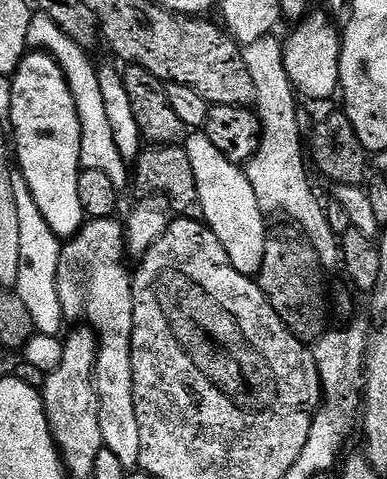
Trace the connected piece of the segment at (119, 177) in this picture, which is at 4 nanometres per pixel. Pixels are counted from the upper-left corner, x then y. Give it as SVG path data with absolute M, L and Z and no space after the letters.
M40 25L33 26L30 43L37 52L52 56L70 85L70 93L74 97L74 105L78 109L78 117L82 125L81 168L86 171L98 169L98 173L106 173L106 177L110 177L110 181L117 189L124 189L127 183L129 186L130 167L114 145L113 130L110 129L109 118L106 117L105 102L99 85L98 67L96 63L92 64L92 59L88 56L91 54L74 41L61 38L59 34L52 33L48 39L47 33L40 28Z

